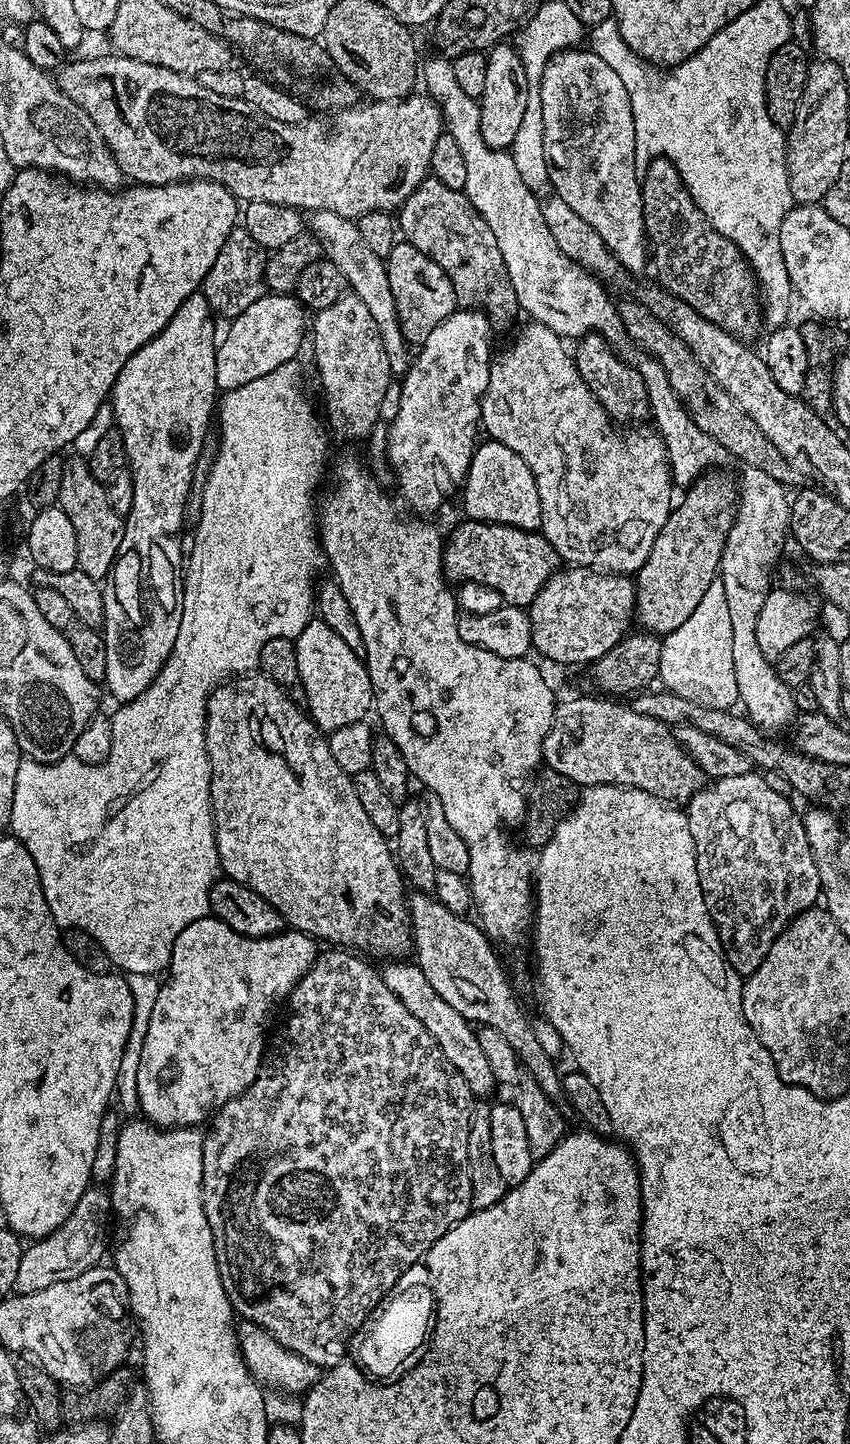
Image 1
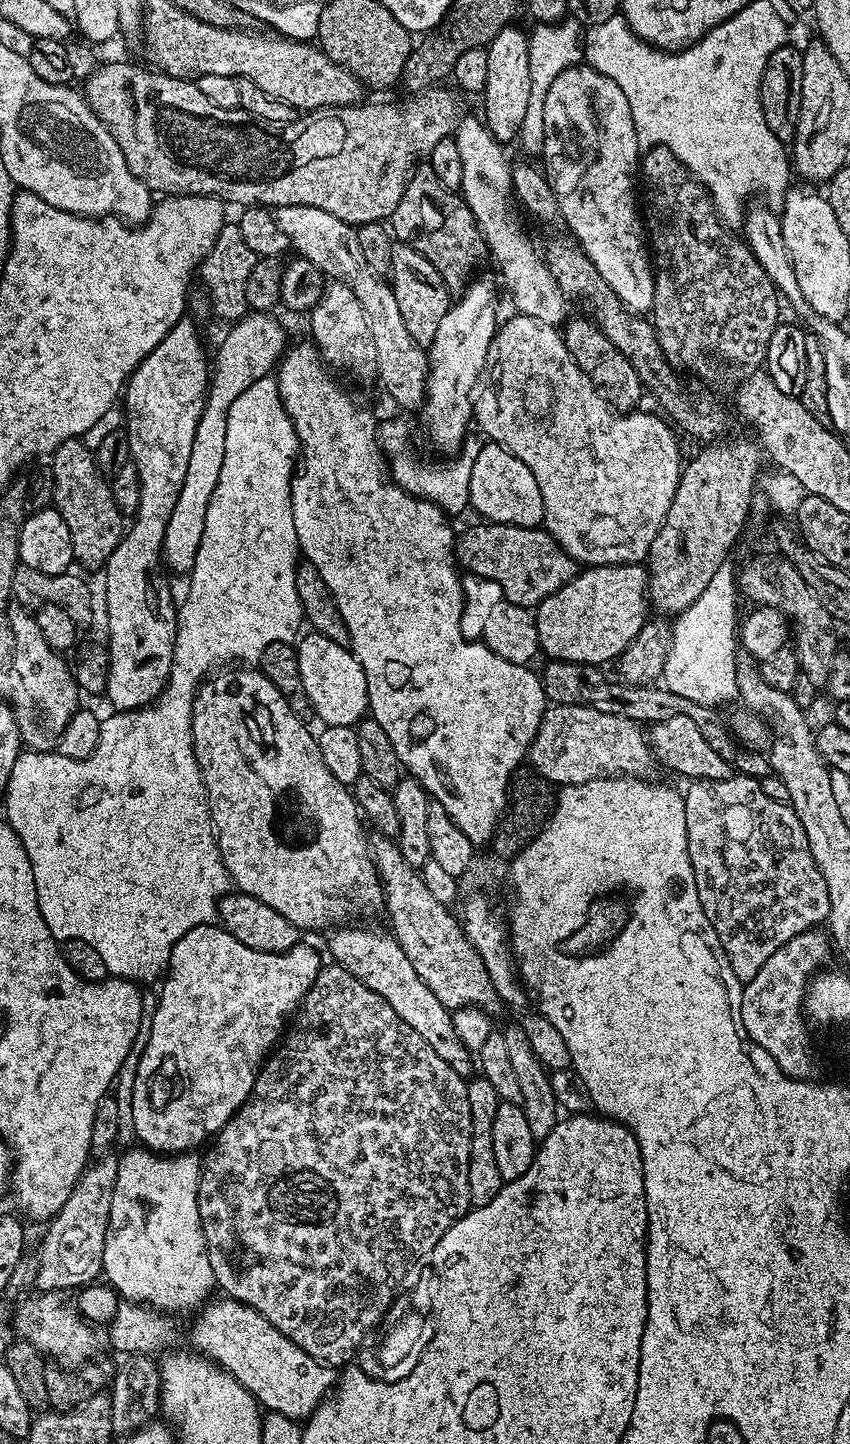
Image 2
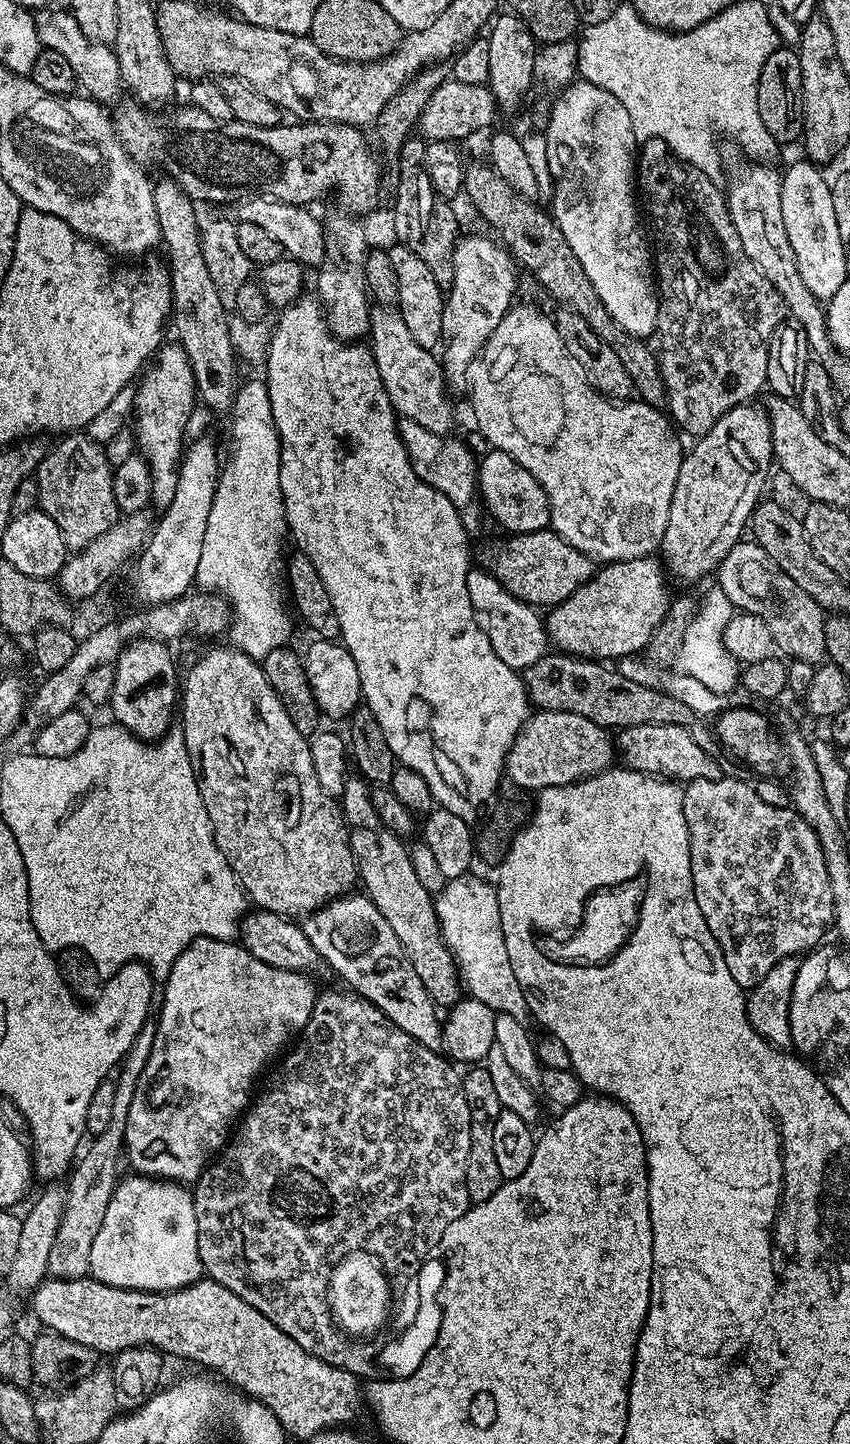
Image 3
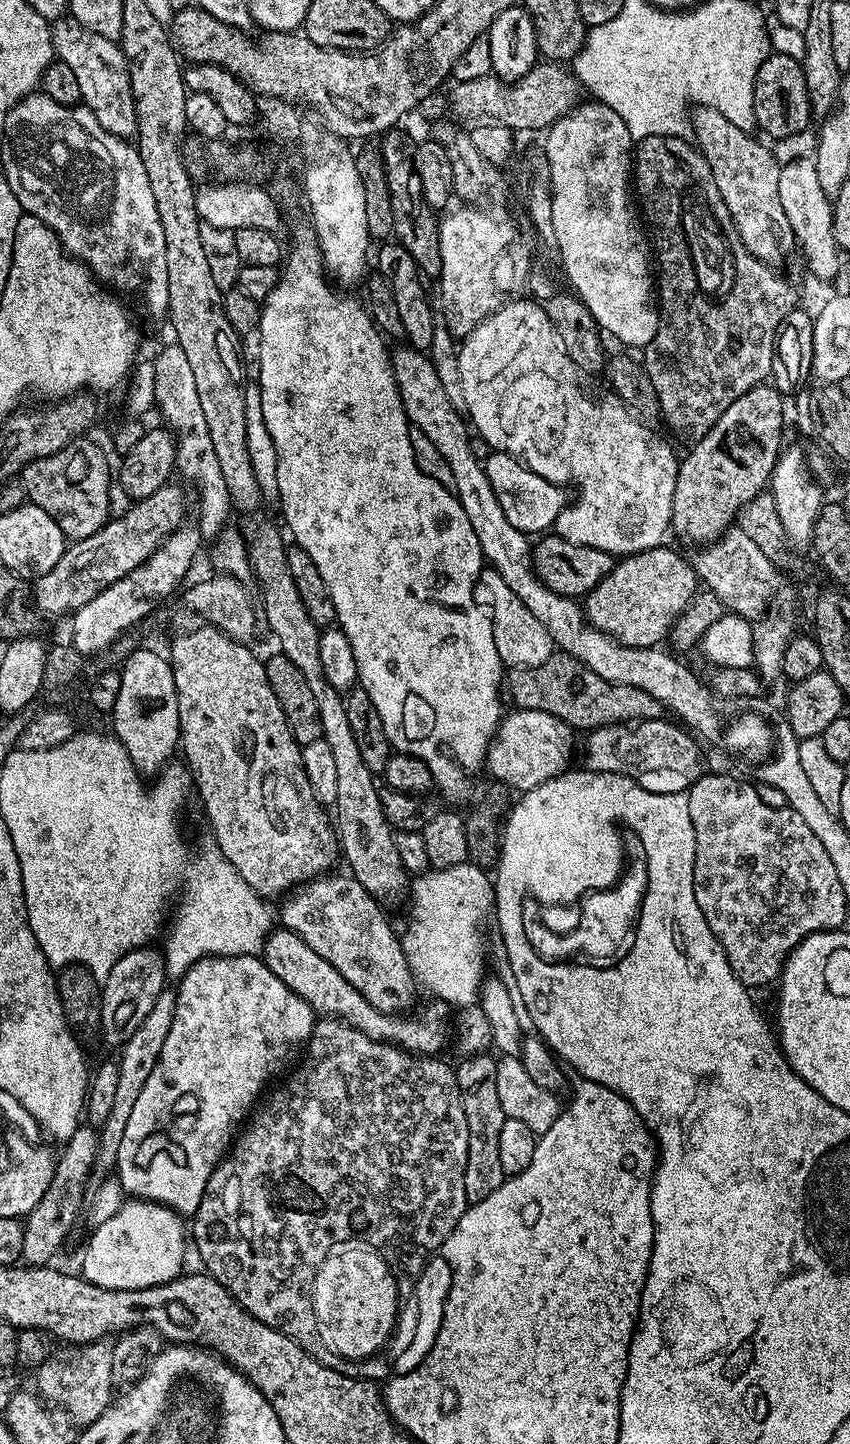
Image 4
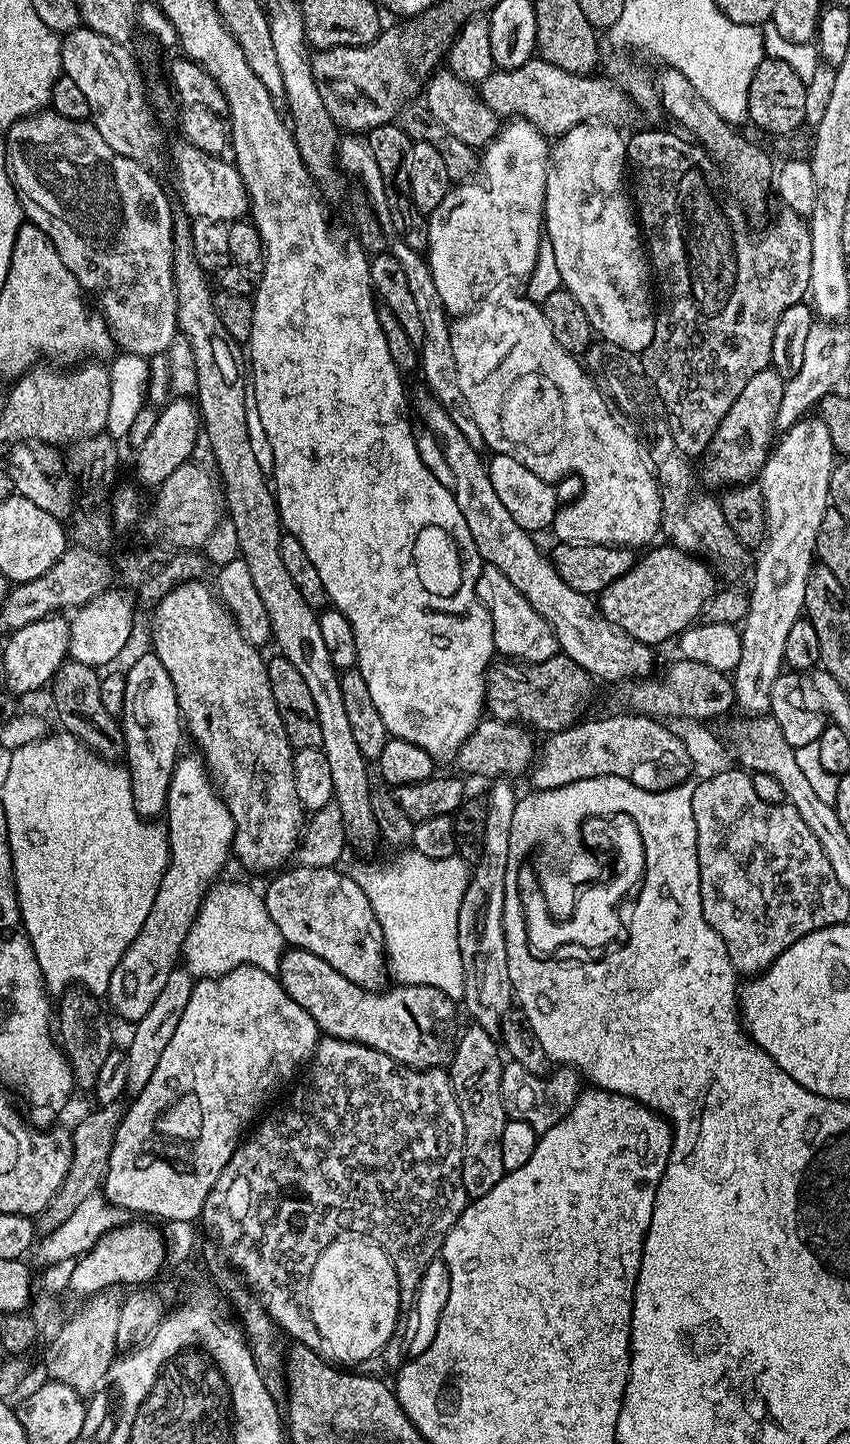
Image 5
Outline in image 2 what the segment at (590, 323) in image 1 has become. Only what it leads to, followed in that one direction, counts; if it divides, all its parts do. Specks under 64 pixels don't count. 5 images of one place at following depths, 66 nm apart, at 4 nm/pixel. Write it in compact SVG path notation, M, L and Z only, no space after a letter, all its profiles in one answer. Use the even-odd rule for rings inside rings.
M465 115L456 126L454 139L458 142L458 151L462 157L462 182L459 191L470 206L474 218L480 223L487 251L500 267L500 276L512 295L515 311L521 316L538 318L538 322L563 325L570 316L570 300L558 286L554 274L550 274L541 249L532 245L531 238L524 233L524 228L516 217L512 164L504 153L507 152L505 145L494 139L479 115Z

